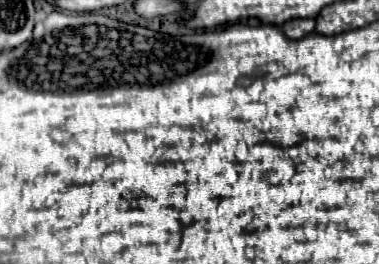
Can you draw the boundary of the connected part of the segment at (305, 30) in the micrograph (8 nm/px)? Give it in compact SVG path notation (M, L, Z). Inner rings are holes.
M295 18L281 26L283 34L293 40L301 40L305 34L311 34L313 28L315 28L315 20L311 20L311 18Z

